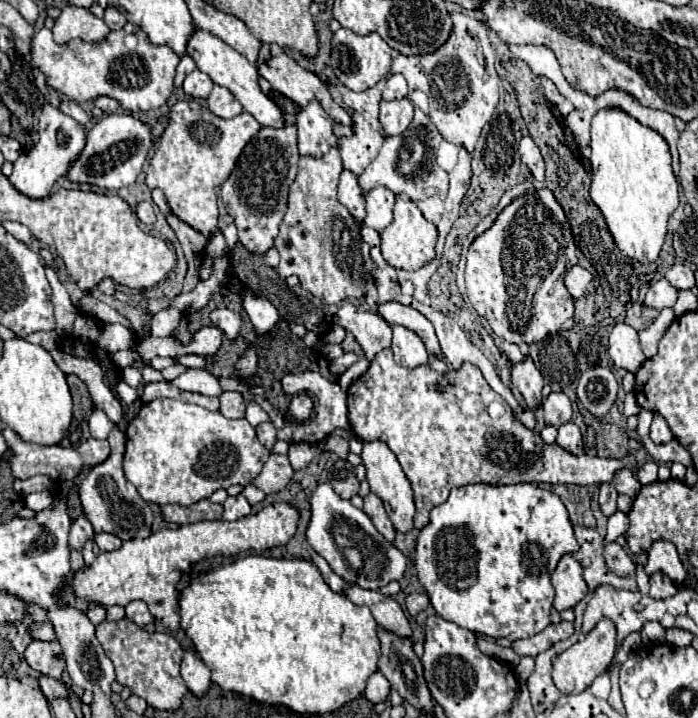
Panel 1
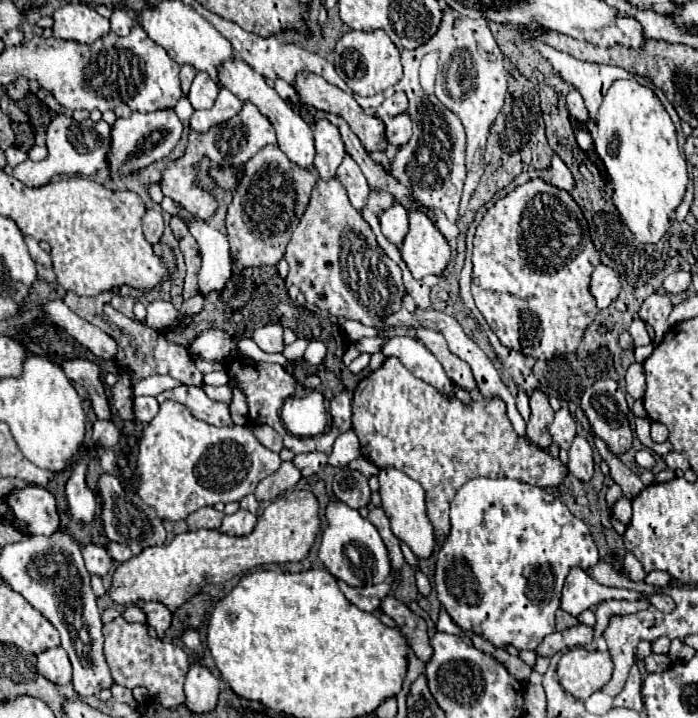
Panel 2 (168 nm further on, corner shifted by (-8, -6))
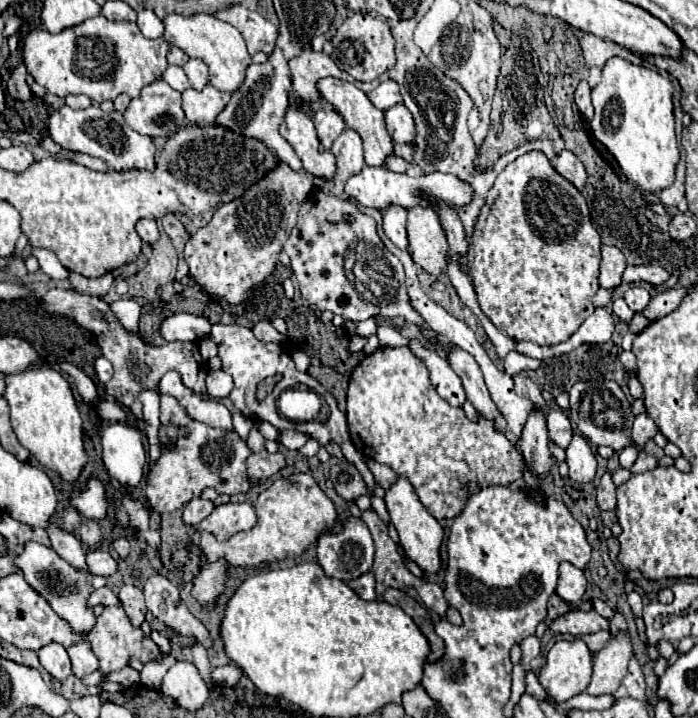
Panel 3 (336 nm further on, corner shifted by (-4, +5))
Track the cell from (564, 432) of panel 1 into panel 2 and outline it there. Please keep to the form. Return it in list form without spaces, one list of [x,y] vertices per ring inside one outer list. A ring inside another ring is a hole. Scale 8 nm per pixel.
[[[580,435],[574,437],[572,447],[568,451],[568,471],[580,481],[588,481],[592,477],[592,471],[594,471],[592,447],[586,437],[580,437]]]

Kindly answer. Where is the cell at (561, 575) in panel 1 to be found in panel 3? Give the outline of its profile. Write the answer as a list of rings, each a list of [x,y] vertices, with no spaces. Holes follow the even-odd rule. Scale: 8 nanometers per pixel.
[[[562,562],[560,570],[558,570],[556,594],[568,604],[576,604],[576,602],[582,600],[584,592],[586,592],[584,572],[580,568],[572,566],[570,562]]]

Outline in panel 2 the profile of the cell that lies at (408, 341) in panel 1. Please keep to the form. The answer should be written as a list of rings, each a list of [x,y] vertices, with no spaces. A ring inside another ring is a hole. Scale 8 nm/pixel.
[[[396,335],[396,337],[388,339],[388,343],[382,347],[382,353],[386,357],[398,357],[400,363],[410,373],[414,373],[418,379],[426,381],[428,385],[432,385],[440,393],[454,395],[452,381],[444,373],[440,361],[418,339],[408,337],[408,335],[402,335],[402,337]]]

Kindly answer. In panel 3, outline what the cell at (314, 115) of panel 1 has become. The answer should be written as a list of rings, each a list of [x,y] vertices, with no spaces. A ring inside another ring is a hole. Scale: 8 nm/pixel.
[[[322,108],[314,114],[314,126],[320,138],[320,148],[322,150],[330,150],[332,142],[342,134],[342,130],[346,128],[342,116],[334,110],[334,108]]]

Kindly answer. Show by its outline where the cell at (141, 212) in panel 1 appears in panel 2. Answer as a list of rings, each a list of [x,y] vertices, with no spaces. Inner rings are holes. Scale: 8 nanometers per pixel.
[[[148,209],[142,217],[142,227],[144,227],[144,235],[150,243],[158,243],[160,237],[162,237],[162,231],[164,231],[164,219],[162,219],[162,213],[158,211],[152,211]]]

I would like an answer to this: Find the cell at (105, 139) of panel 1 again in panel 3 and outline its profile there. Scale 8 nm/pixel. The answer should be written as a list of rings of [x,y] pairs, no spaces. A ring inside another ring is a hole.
[[[156,80],[142,88],[140,96],[130,102],[124,118],[140,134],[148,134],[152,138],[170,136],[184,122],[182,96],[164,80]]]

